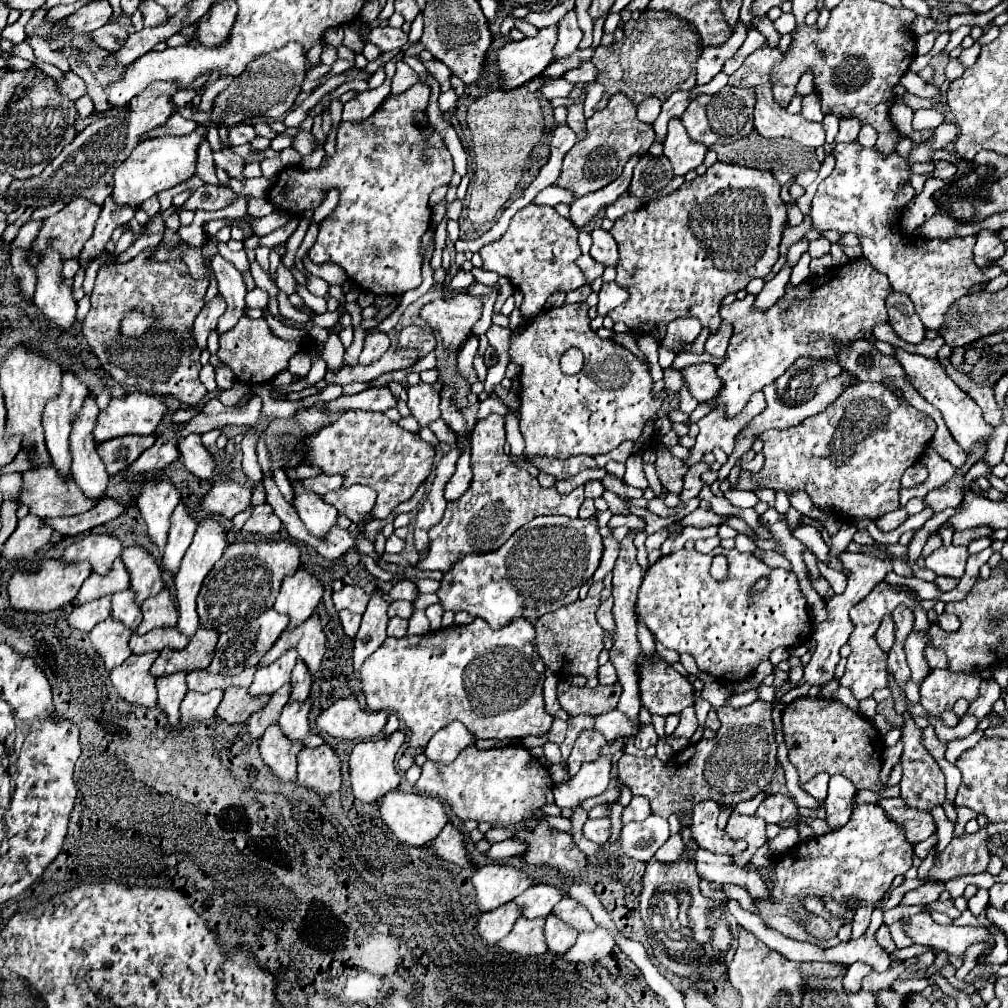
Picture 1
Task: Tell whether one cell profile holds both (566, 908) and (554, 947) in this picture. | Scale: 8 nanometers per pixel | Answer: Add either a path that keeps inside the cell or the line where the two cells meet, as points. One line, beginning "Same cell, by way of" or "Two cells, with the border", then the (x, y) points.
Two cells, with the border (552, 914), (556, 915), (557, 917), (560, 917), (563, 921), (569, 922), (572, 926), (576, 926), (577, 931), (580, 934)

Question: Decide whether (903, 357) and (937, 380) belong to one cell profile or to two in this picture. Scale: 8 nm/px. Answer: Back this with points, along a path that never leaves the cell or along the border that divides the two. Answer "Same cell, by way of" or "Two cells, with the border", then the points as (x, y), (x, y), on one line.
Same cell, by way of (920, 371)

